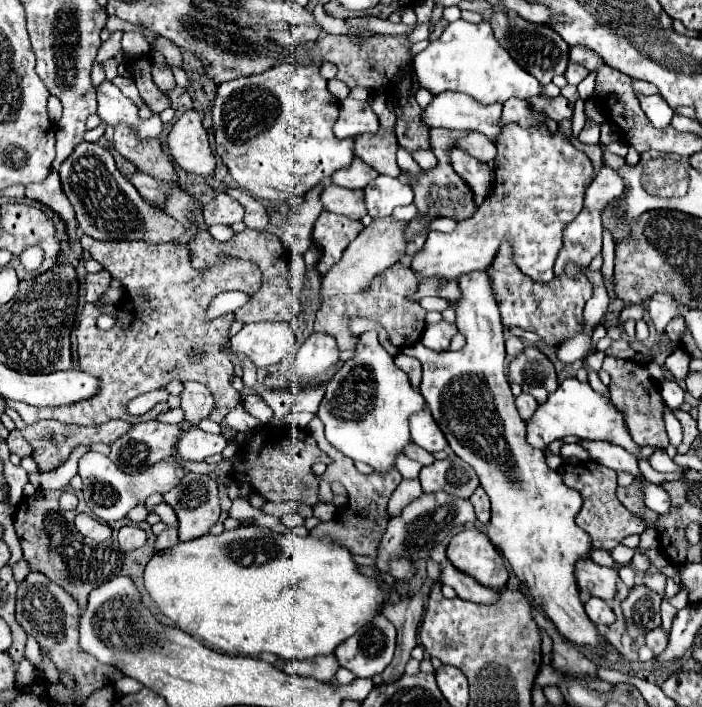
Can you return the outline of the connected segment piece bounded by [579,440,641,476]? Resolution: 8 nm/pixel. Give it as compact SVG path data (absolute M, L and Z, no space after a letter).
M579 440L579 444L589 452L589 458L595 462L601 462L607 468L613 468L615 472L625 470L633 476L641 476L637 468L637 458L623 450L621 446L615 446L611 442L591 442L591 440Z

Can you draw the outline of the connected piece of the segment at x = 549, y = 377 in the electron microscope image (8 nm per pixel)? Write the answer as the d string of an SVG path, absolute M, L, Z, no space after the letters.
M535 346L525 348L517 354L517 358L513 358L513 362L509 362L509 376L539 404L545 402L547 396L559 386L551 360Z

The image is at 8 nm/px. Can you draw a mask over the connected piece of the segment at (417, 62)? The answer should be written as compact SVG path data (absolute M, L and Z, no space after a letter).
M457 20L449 24L443 36L431 42L423 52L413 58L413 68L419 84L431 94L441 94L445 90L463 92L479 102L505 102L507 98L533 98L539 96L543 84L537 82L529 72L525 72L509 56L509 52L495 40L489 22L471 24Z

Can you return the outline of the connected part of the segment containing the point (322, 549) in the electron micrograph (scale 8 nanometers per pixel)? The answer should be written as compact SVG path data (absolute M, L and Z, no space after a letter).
M241 526L237 530L225 530L219 536L207 534L157 552L145 568L145 588L165 616L181 630L191 630L209 648L233 656L271 652L287 660L333 654L341 642L379 614L387 596L379 580L361 574L351 550L333 538L275 532L273 546L273 532L259 526Z

